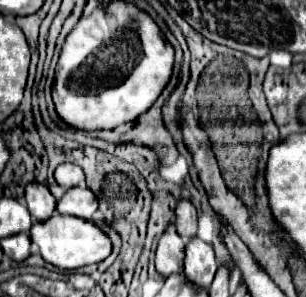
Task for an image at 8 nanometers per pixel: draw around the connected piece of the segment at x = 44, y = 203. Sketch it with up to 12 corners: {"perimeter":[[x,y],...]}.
{"perimeter":[[36,182],[26,186],[26,204],[36,222],[56,210],[50,190]]}

